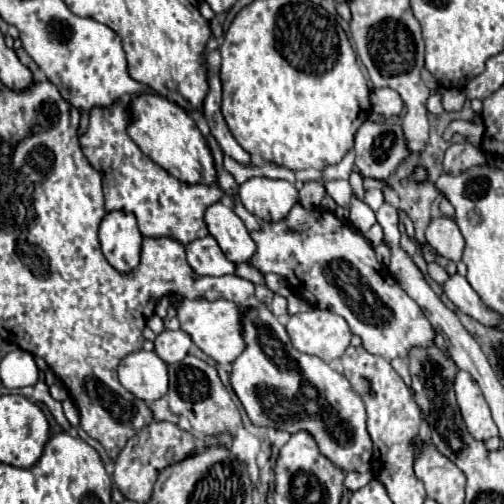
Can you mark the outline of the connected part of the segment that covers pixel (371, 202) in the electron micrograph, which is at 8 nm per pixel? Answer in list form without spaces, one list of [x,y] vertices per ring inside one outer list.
[[[368,189],[368,191],[366,191],[364,201],[366,201],[366,205],[368,205],[370,209],[378,211],[378,207],[384,203],[384,195],[382,195],[382,191],[380,191],[380,189]]]

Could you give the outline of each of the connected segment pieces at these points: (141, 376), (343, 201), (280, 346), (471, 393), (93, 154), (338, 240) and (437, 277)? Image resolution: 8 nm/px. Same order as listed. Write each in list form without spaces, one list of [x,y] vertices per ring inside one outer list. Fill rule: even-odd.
[[[154,351],[130,353],[118,365],[118,377],[132,395],[146,403],[168,393],[168,365]]]
[[[322,181],[326,193],[342,207],[348,207],[352,199],[352,187],[348,181]]]
[[[266,305],[252,307],[244,315],[242,325],[246,331],[246,351],[232,363],[230,383],[232,383],[238,399],[242,401],[250,421],[260,427],[274,427],[274,429],[282,429],[288,433],[296,433],[300,429],[310,431],[320,447],[320,453],[326,455],[328,459],[332,459],[332,463],[336,467],[344,469],[346,473],[350,473],[350,471],[368,473],[370,457],[372,457],[372,441],[366,431],[364,401],[360,395],[356,395],[350,381],[342,373],[334,371],[322,359],[294,349],[284,325],[266,309]]]
[[[458,371],[454,379],[454,391],[458,399],[458,407],[462,411],[462,417],[466,421],[466,427],[474,439],[486,441],[494,435],[498,435],[498,427],[494,425],[490,417],[488,403],[474,379],[470,379],[468,371]]]
[[[118,99],[114,101],[110,107],[94,107],[90,111],[90,125],[86,129],[86,133],[80,137],[80,147],[84,157],[88,159],[88,163],[102,173],[102,187],[104,187],[104,199],[106,199],[106,211],[126,211],[132,213],[138,221],[138,229],[144,237],[150,239],[158,239],[158,237],[168,237],[174,239],[182,245],[192,243],[194,239],[206,237],[206,223],[202,219],[206,207],[210,203],[216,203],[222,195],[220,187],[214,183],[214,187],[210,185],[186,185],[180,183],[176,177],[172,177],[168,171],[164,171],[160,165],[156,165],[152,159],[148,159],[138,145],[130,139],[128,135],[128,125],[132,123],[132,111],[130,111],[130,99]]]
[[[296,203],[282,221],[264,221],[260,229],[252,231],[250,235],[258,247],[250,259],[250,265],[262,275],[276,273],[286,277],[290,287],[304,295],[310,305],[342,315],[348,321],[350,331],[362,337],[362,347],[366,351],[392,361],[394,357],[406,359],[406,351],[410,351],[410,347],[426,347],[434,343],[434,329],[422,315],[422,309],[398,287],[390,271],[378,263],[376,253],[366,237],[362,237],[362,233],[358,233],[350,223],[340,221],[332,211],[324,211],[320,207],[304,209],[300,203]]]
[[[430,263],[430,265],[428,265],[428,273],[430,273],[430,277],[432,277],[436,283],[440,283],[440,285],[450,279],[450,275],[448,275],[438,263]]]

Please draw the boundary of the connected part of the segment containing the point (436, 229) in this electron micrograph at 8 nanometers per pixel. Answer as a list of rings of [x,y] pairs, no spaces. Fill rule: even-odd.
[[[440,217],[432,219],[430,225],[426,227],[426,241],[428,245],[442,257],[460,261],[462,249],[464,249],[464,239],[460,235],[458,225],[450,217]]]

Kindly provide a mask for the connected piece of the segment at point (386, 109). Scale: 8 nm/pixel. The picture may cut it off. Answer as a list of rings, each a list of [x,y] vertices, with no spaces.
[[[374,89],[370,93],[370,103],[372,103],[372,111],[384,115],[386,119],[398,117],[404,109],[402,99],[394,89]]]

